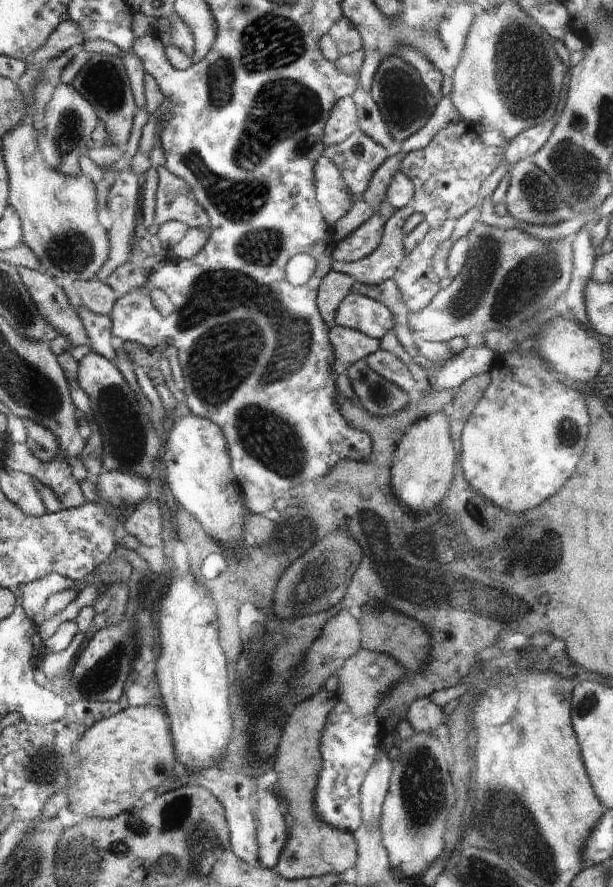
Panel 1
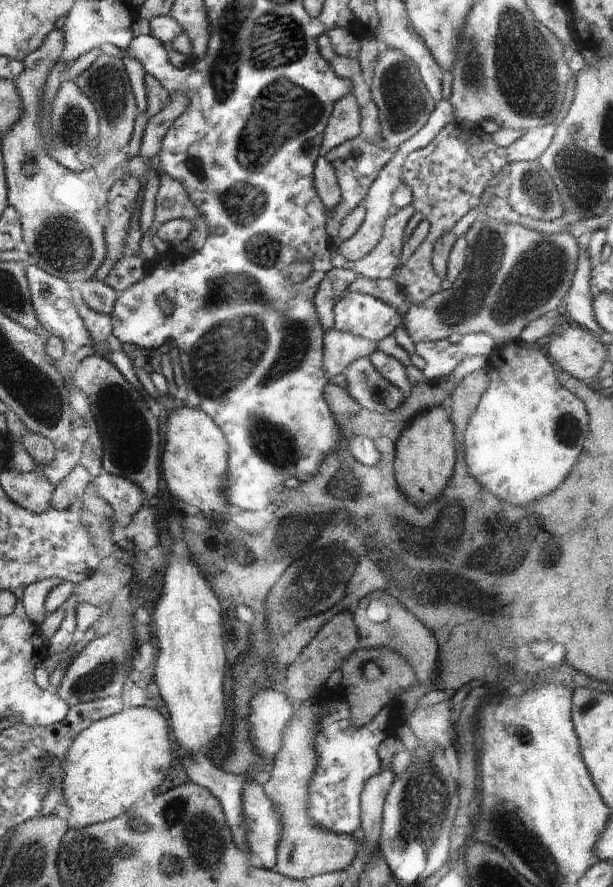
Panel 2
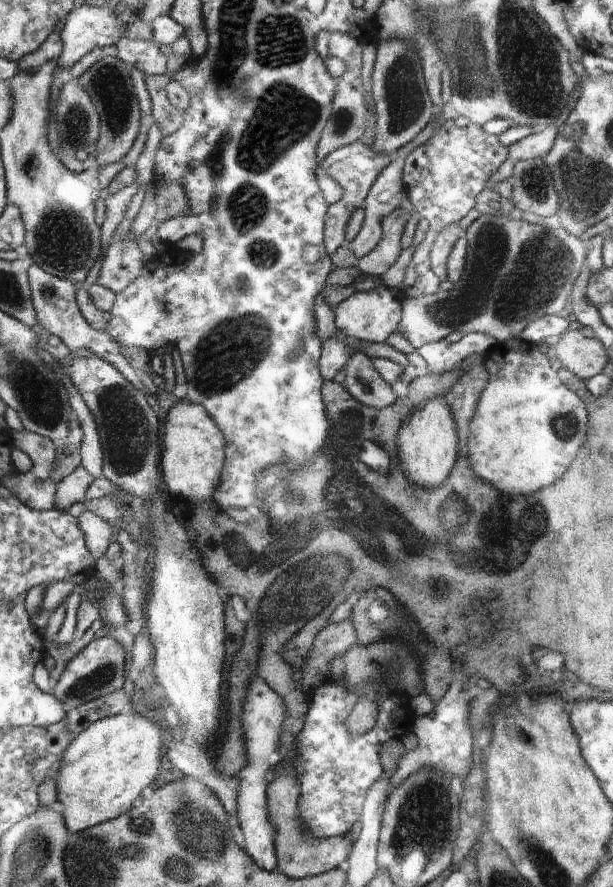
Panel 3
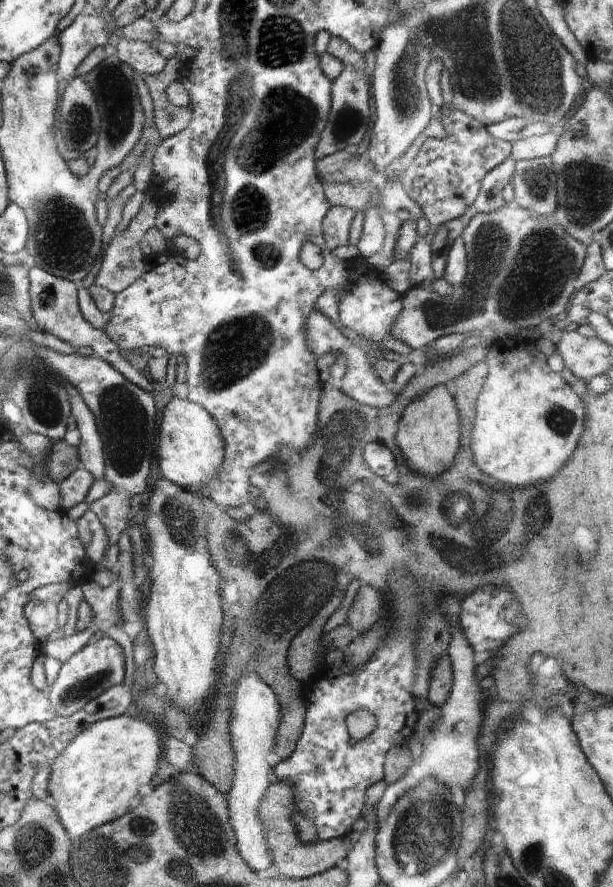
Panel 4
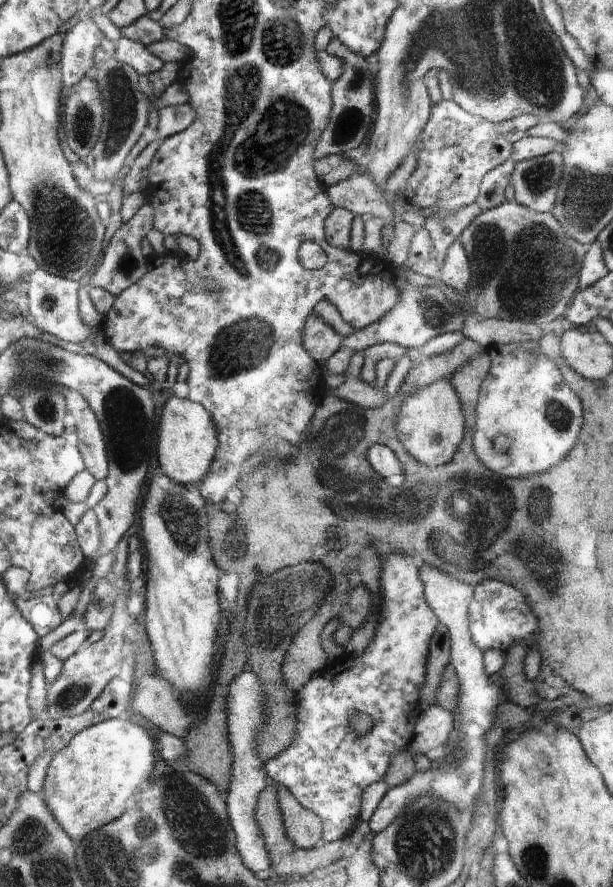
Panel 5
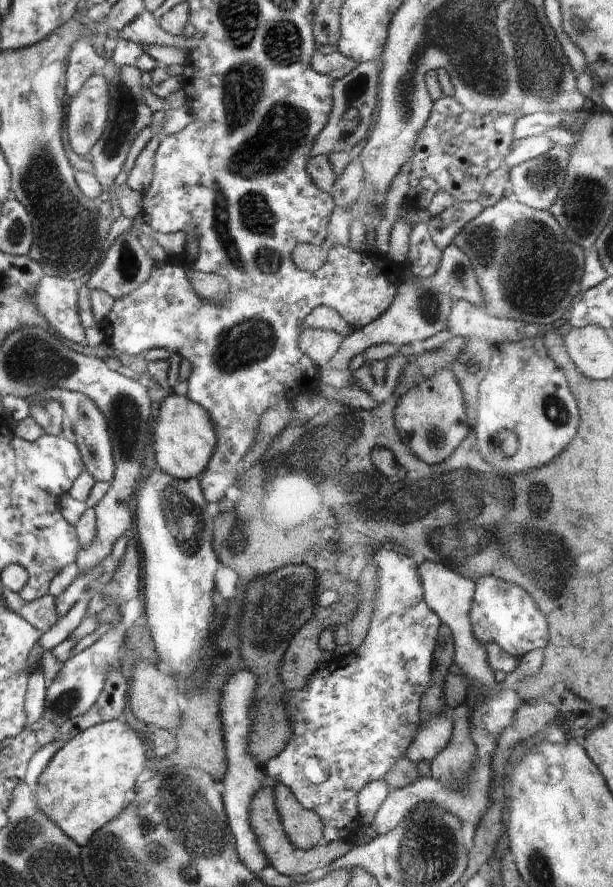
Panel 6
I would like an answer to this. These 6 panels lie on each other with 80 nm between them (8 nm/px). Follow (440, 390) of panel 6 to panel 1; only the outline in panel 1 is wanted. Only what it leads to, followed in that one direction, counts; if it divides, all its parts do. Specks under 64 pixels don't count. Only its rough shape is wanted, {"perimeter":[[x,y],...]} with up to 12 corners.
{"perimeter":[[447,410],[417,420],[391,464],[392,494],[429,513],[457,456]]}

